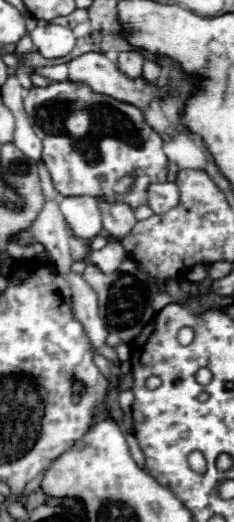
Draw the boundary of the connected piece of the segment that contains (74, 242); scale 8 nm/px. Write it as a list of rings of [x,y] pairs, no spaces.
[[[72,236],[72,238],[70,238],[70,250],[72,250],[72,258],[74,258],[74,260],[82,260],[84,254],[86,254],[86,244],[84,244],[84,240]]]

